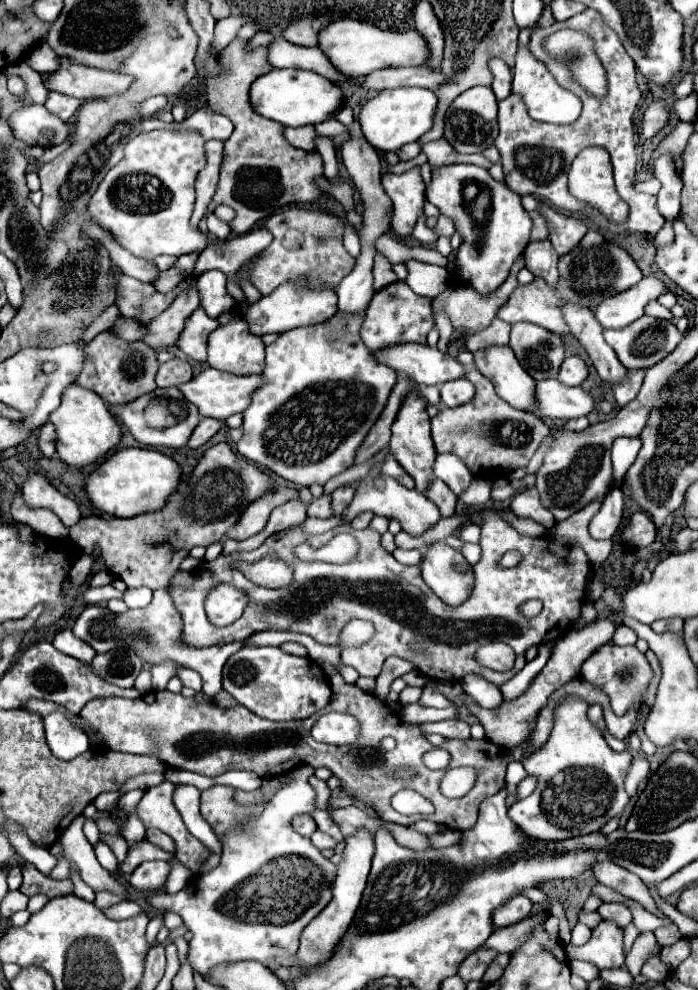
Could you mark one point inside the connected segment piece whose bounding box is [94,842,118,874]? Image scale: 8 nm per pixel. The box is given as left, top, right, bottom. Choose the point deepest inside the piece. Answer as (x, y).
(103, 853)

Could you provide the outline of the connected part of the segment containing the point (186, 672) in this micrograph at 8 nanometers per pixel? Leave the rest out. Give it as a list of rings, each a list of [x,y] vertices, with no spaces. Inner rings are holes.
[[[180,668],[176,676],[182,680],[182,684],[184,684],[184,686],[194,688],[196,692],[200,692],[200,690],[202,690],[202,678],[200,678],[200,674],[198,674],[196,670],[190,670],[190,668]]]

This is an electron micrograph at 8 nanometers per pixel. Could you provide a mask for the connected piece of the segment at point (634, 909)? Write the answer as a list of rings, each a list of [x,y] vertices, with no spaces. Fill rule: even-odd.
[[[628,900],[628,904],[626,904],[628,908],[630,908],[630,912],[632,912],[632,916],[634,916],[634,926],[638,928],[638,932],[640,934],[644,934],[644,932],[654,932],[656,928],[660,928],[660,926],[666,926],[666,924],[672,924],[672,921],[666,918],[665,920],[660,920],[658,916],[654,916],[654,914],[650,914],[644,906],[640,906],[638,902],[634,902],[634,900]]]

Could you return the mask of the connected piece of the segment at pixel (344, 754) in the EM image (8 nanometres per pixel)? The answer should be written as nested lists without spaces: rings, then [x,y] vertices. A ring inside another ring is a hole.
[[[340,674],[330,676],[330,684],[334,690],[332,702],[320,710],[322,714],[338,710],[338,712],[350,712],[360,722],[360,734],[354,742],[354,750],[348,746],[332,746],[316,742],[310,734],[314,722],[320,718],[316,712],[312,718],[304,720],[292,720],[292,722],[272,722],[266,718],[256,716],[244,706],[236,708],[220,708],[216,702],[212,704],[198,704],[194,698],[184,698],[182,694],[174,694],[168,690],[150,690],[148,694],[140,696],[140,700],[126,700],[126,698],[102,698],[92,700],[84,706],[80,716],[92,726],[94,734],[90,736],[92,746],[104,746],[108,750],[116,752],[130,752],[130,754],[154,754],[170,768],[190,770],[208,778],[216,778],[230,768],[242,768],[252,770],[262,778],[272,778],[286,774],[294,766],[310,764],[312,768],[324,766],[328,768],[340,782],[346,794],[352,798],[358,798],[378,810],[380,818],[386,822],[410,826],[422,816],[404,816],[394,812],[390,806],[390,798],[406,788],[406,786],[422,786],[424,788],[412,788],[420,792],[424,798],[428,798],[434,804],[434,816],[436,824],[442,824],[450,830],[468,830],[476,824],[478,818],[478,806],[482,800],[498,794],[504,786],[504,774],[508,760],[504,756],[504,748],[482,738],[466,738],[466,740],[444,740],[444,750],[450,752],[450,768],[454,766],[474,766],[478,770],[478,782],[468,792],[468,812],[460,812],[460,800],[450,800],[440,792],[440,780],[446,770],[428,770],[422,762],[422,754],[432,750],[432,744],[426,740],[426,736],[406,722],[402,722],[398,716],[394,716],[386,704],[382,704],[374,694],[362,692],[354,684],[346,684]],[[384,736],[394,736],[398,746],[394,750],[384,750],[380,746],[380,740]],[[396,768],[412,768],[416,772],[410,780],[398,780],[392,778],[392,772]]]

